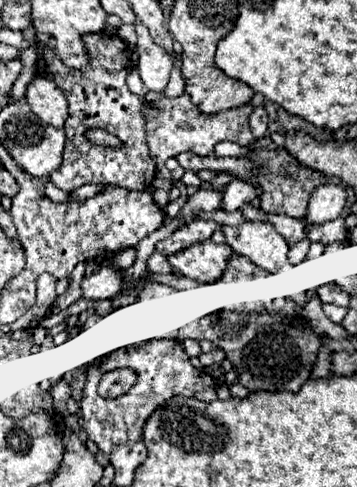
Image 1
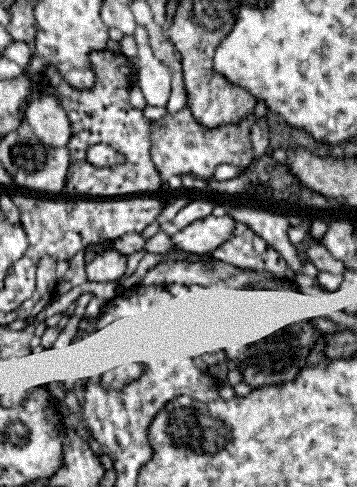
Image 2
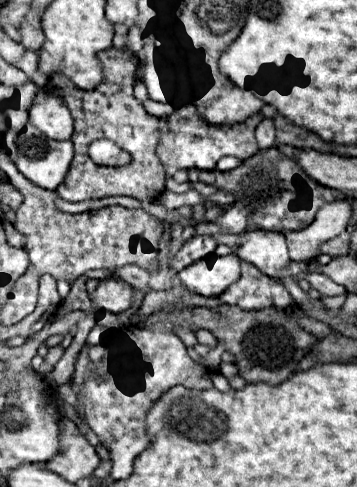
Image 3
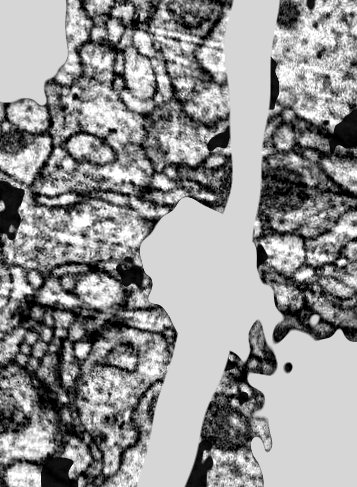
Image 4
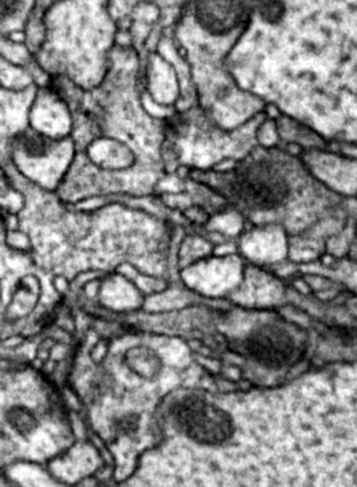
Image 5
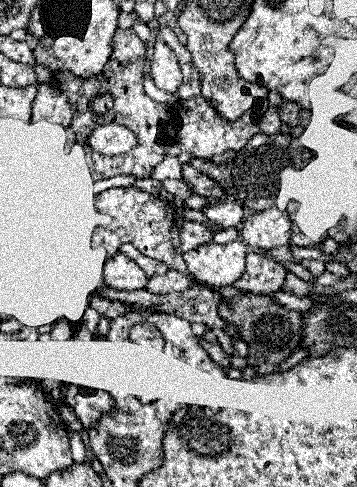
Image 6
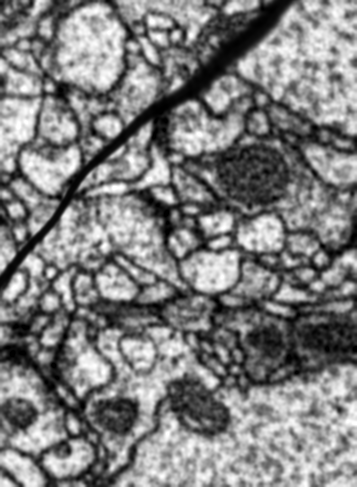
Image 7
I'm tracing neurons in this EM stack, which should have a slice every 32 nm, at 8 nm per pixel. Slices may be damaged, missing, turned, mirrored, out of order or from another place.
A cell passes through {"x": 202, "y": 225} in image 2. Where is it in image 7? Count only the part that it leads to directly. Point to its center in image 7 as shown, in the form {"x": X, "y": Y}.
{"x": 211, "y": 273}

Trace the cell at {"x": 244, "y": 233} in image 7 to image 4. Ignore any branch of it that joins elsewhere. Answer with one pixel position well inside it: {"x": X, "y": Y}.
{"x": 284, "y": 253}

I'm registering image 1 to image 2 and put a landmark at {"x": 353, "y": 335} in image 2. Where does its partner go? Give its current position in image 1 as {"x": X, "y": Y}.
{"x": 355, "y": 352}

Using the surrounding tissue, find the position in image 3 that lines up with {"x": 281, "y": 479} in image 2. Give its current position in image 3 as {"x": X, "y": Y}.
{"x": 275, "y": 472}

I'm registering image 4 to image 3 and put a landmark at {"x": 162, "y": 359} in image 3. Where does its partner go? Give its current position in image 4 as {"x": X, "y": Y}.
{"x": 145, "y": 355}

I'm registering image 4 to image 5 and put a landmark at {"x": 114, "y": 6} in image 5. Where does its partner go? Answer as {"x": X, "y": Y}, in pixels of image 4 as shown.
{"x": 91, "y": 0}

